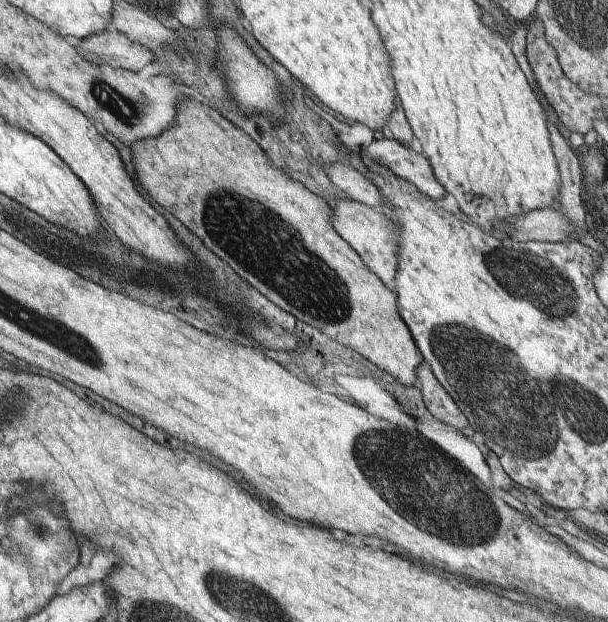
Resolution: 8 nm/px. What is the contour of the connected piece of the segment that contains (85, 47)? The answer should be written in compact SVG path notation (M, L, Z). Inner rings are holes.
M119 30L92 35L76 41L78 52L92 63L105 61L112 67L139 71L143 66L157 62L155 50L126 39Z

